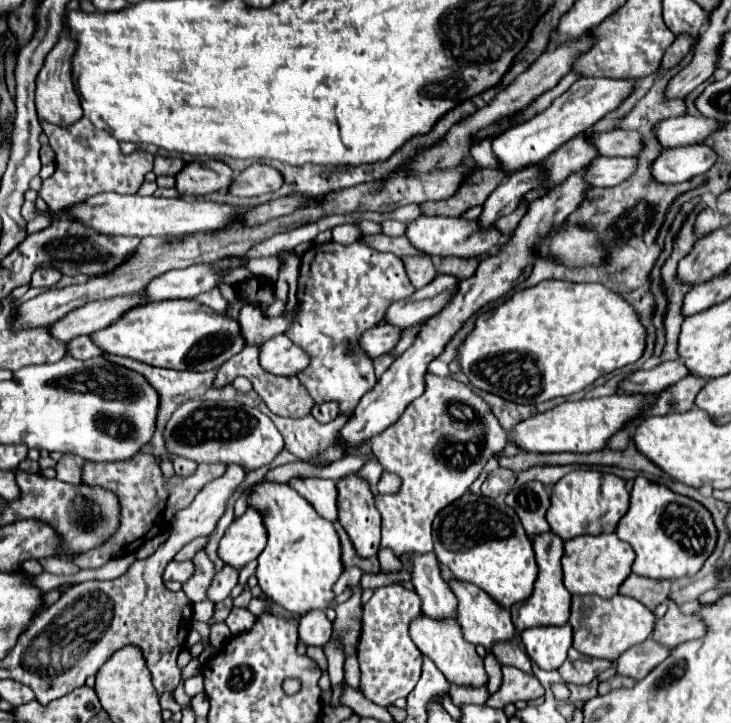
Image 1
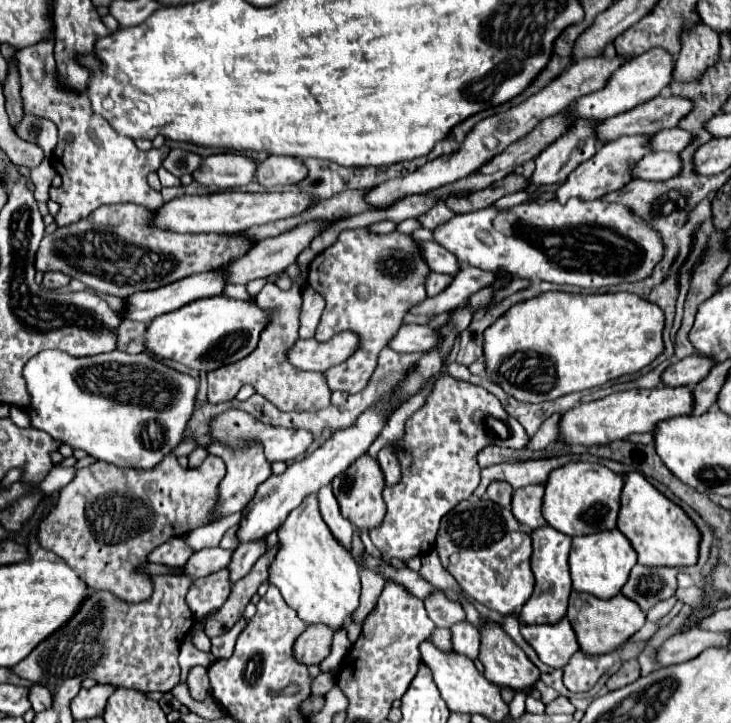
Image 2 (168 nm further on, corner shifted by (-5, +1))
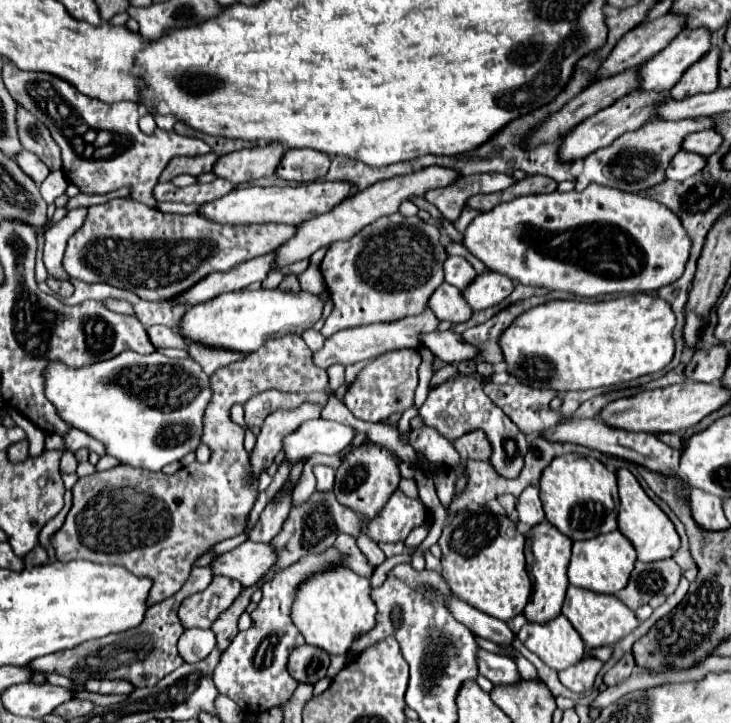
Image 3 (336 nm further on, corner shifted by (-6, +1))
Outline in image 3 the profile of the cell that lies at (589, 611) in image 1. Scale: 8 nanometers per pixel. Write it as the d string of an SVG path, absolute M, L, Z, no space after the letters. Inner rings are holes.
M572 585L568 587L562 615L566 615L566 619L572 623L572 627L580 633L580 637L588 649L614 645L622 637L632 633L636 625L640 625L636 613L630 607L624 607L624 603L620 603L620 599L616 599L614 595L600 595L600 593L592 593L588 589L572 587Z

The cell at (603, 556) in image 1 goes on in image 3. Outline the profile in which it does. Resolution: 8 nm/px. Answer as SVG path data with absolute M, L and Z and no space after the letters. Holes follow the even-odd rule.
M612 531L606 535L598 535L594 539L586 541L574 541L572 547L572 559L568 565L568 579L572 585L594 591L594 593L610 593L624 589L628 583L628 577L636 563L636 551L620 531Z

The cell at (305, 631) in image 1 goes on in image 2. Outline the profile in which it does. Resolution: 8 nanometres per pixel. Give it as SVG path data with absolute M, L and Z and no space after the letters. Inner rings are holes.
M307 627L293 645L293 655L303 665L319 665L331 651L329 627Z

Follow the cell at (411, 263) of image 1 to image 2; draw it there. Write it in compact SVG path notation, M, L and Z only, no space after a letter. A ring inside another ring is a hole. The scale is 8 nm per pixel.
M431 273L427 277L427 297L435 297L439 295L449 283L451 283L451 275L439 275L439 273Z

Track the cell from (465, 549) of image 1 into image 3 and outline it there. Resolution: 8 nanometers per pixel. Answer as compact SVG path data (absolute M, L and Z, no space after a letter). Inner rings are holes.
M466 509L448 513L448 525L438 541L442 547L442 575L452 593L500 621L520 615L532 593L532 581L524 561L524 535L516 531L514 537L510 537L510 527L514 527L514 523L506 515L490 509Z

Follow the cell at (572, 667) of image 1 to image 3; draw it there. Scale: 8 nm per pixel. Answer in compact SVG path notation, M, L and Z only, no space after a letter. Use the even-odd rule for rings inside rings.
M586 655L580 663L560 671L560 681L564 687L568 687L570 691L574 693L586 693L594 687L594 679L598 675L598 671L602 669L602 661L592 657L592 655Z

